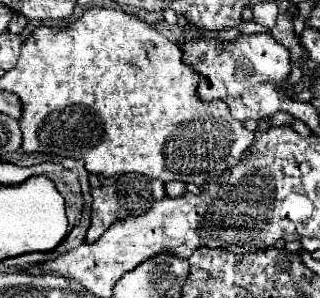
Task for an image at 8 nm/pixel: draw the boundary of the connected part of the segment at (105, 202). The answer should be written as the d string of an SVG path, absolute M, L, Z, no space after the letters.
M123 174L117 178L115 184L111 186L101 186L101 188L93 188L91 190L93 196L93 212L91 212L91 226L87 232L87 240L85 242L95 242L113 222L117 220L125 220L129 216L141 216L145 214L153 202L165 198L165 190L163 190L163 182L149 178L145 174Z

